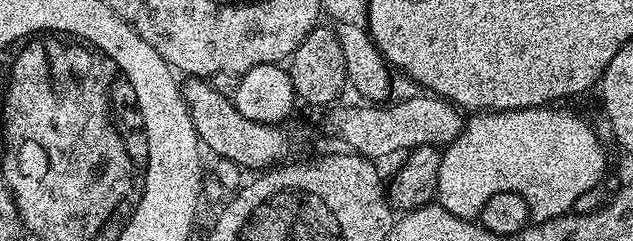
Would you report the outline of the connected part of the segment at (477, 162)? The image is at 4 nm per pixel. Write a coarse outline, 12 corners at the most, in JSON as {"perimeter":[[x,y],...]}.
{"perimeter":[[560,109],[480,111],[438,183],[526,199],[533,222],[575,210],[608,157]]}

